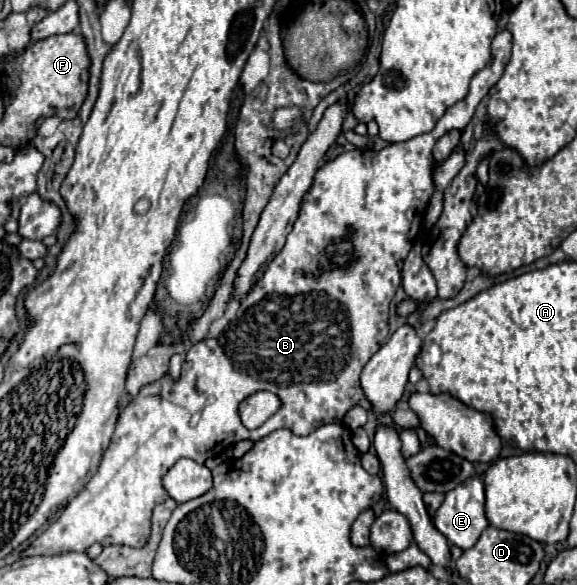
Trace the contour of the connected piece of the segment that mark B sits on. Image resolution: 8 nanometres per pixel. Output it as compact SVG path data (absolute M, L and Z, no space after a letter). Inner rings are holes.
M502 30L498 32L494 38L492 38L492 60L490 64L486 64L480 72L476 72L476 76L472 78L470 82L470 92L464 100L456 102L454 106L450 106L444 114L444 118L440 118L440 122L436 124L436 128L428 134L422 134L422 136L416 136L416 138L410 138L408 142L398 142L398 144L390 144L386 148L382 148L380 152L376 150L352 150L352 152L344 152L340 154L338 158L330 160L330 162L324 162L318 172L314 174L314 184L308 188L308 192L304 194L302 198L302 204L300 204L300 214L294 222L294 228L292 232L286 236L286 244L284 248L278 252L278 256L268 264L268 268L264 270L264 276L250 288L250 292L246 294L246 298L240 302L240 308L238 308L238 314L236 314L236 320L230 322L230 326L214 340L200 340L196 346L192 346L188 352L186 352L186 360L184 360L184 366L182 366L182 374L178 380L172 380L172 376L164 376L152 384L146 384L142 386L142 390L130 400L130 404L120 412L120 418L118 418L118 424L116 424L116 430L114 430L114 436L112 436L112 444L108 446L108 450L104 452L104 458L102 458L102 464L98 468L98 474L86 484L86 488L62 510L60 518L56 522L52 522L38 538L34 538L30 542L28 548L24 548L20 554L22 556L36 556L36 554L62 554L62 552L84 552L88 550L94 542L102 544L102 546L144 546L148 542L148 534L150 534L150 526L152 526L152 508L156 504L162 504L164 500L168 500L166 494L160 494L160 490L165 490L162 485L162 476L168 472L168 468L178 462L178 458L190 458L198 464L204 464L208 458L218 456L232 444L240 442L240 440L250 440L250 442L256 442L256 438L264 438L264 434L270 434L272 430L278 430L278 428L290 428L294 434L310 434L316 426L322 426L322 424L332 424L332 422L342 422L344 414L352 408L352 406L362 406L366 412L372 412L372 404L366 400L358 380L360 380L360 372L364 368L364 364L368 362L368 358L380 348L380 344L388 338L388 306L390 306L390 300L394 298L394 292L396 288L400 286L400 268L398 268L398 262L402 262L410 248L412 248L412 240L414 236L418 234L420 230L420 224L426 216L426 208L428 208L428 202L430 202L430 196L434 192L434 184L432 184L432 166L434 166L434 158L432 158L432 148L436 144L436 140L446 134L448 130L462 130L470 118L474 116L474 110L478 106L478 102L488 94L488 90L500 80L502 72L504 72L504 66L508 64L510 60L510 48L512 48L512 34L508 30ZM352 226L354 228L354 234L352 234L352 244L354 244L354 250L358 252L358 260L352 264L352 266L332 266L328 262L328 256L324 254L324 248L328 246L328 242L338 242L340 238L344 238L344 232L346 228ZM258 390L268 390L268 392L274 392L276 396L280 396L282 400L282 408L270 416L270 420L266 424L262 424L260 428L256 430L248 430L242 426L240 422L240 416L236 414L238 410L238 404L248 398L250 394L258 392Z

